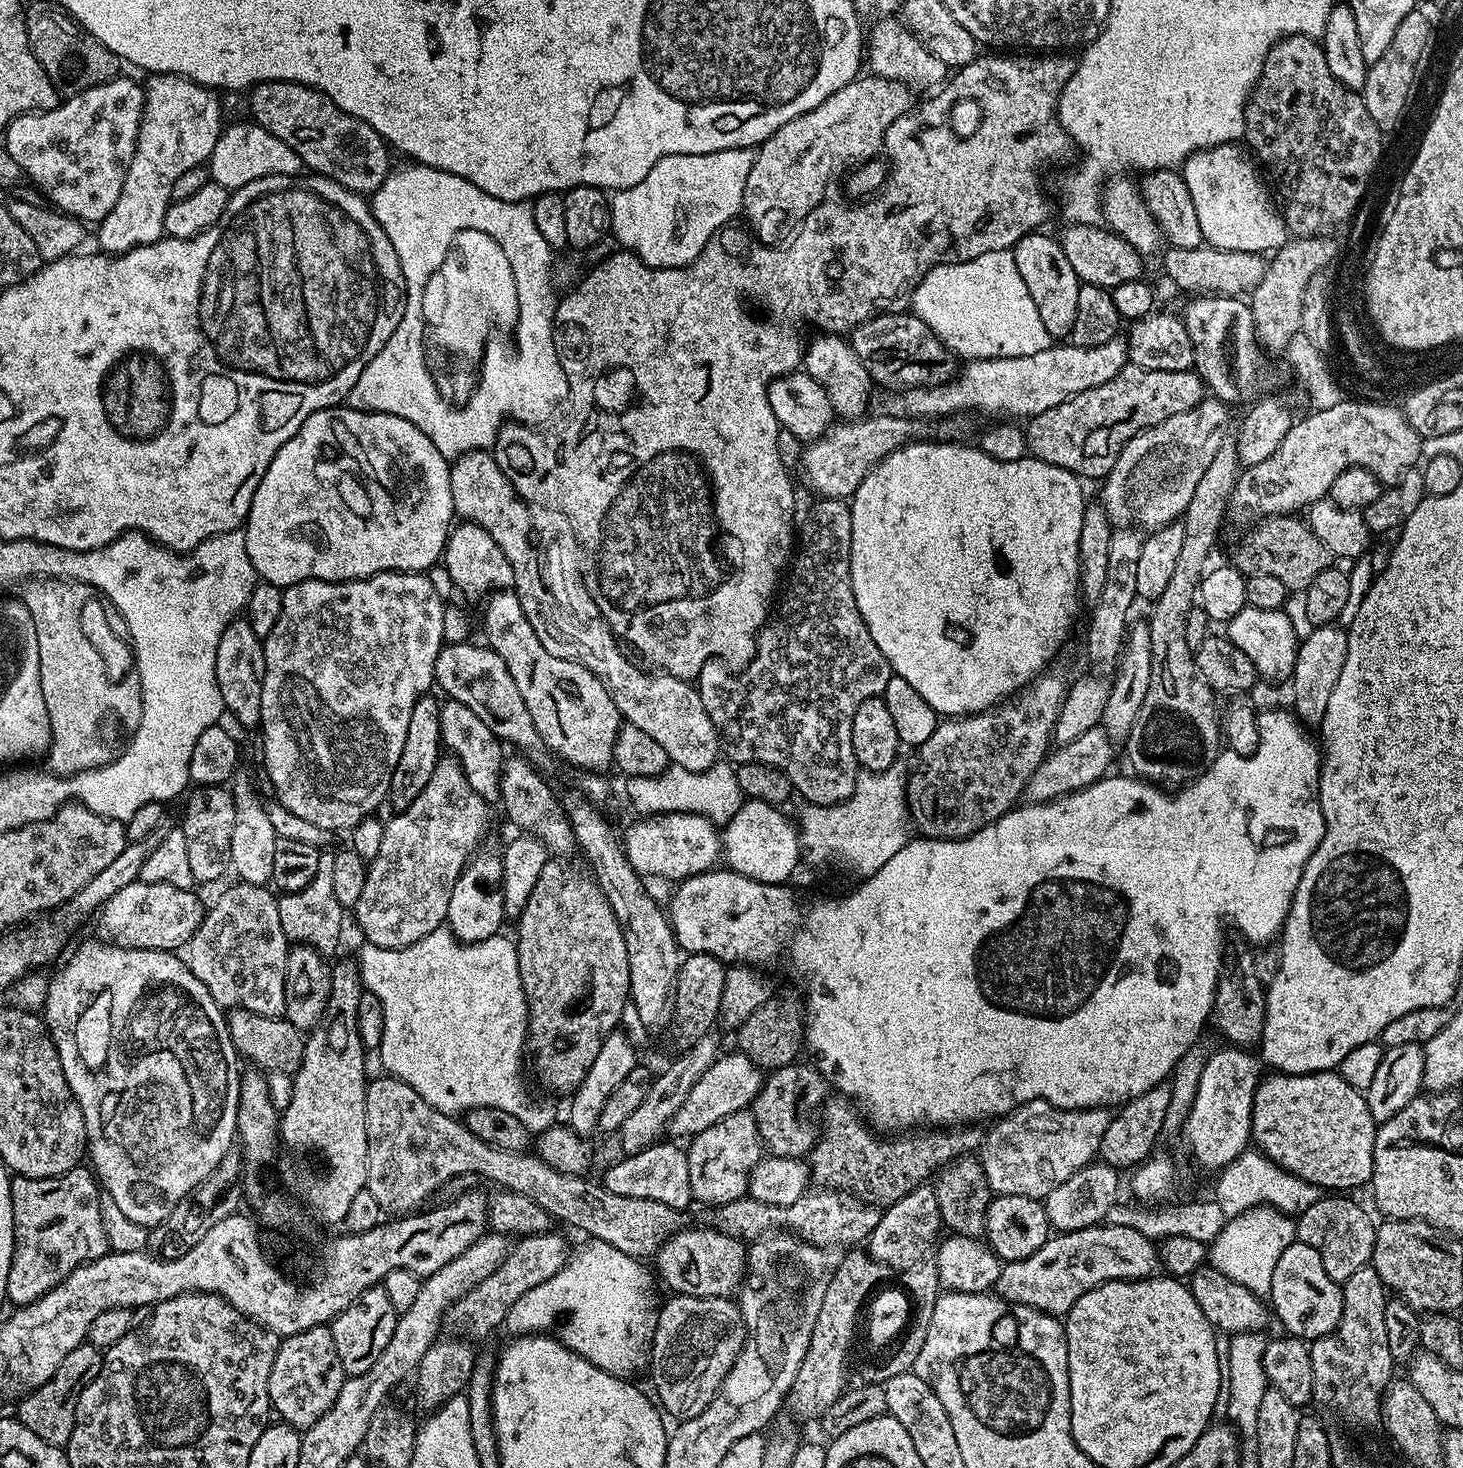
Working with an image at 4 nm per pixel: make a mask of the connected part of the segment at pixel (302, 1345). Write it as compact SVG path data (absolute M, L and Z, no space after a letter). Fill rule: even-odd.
M319 1324L310 1330L302 1330L293 1336L285 1336L276 1351L274 1366L270 1370L268 1403L283 1423L303 1430L314 1426L338 1398L346 1377L342 1362L338 1362L338 1350L334 1350L331 1327Z

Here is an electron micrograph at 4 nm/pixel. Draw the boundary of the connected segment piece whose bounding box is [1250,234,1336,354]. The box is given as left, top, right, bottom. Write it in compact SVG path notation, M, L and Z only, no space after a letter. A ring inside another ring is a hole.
M1331 235L1298 236L1289 239L1287 244L1275 249L1274 255L1267 261L1262 282L1250 294L1250 307L1254 314L1256 338L1261 349L1269 353L1283 353L1296 332L1301 331L1302 296L1307 283L1314 274L1325 271L1327 264L1336 256L1336 244Z

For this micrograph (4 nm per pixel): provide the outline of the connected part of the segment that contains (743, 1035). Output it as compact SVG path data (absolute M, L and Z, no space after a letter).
M777 991L766 1003L758 1006L742 1026L735 1029L735 1047L745 1052L753 1062L769 1069L784 1068L793 1063L796 1056L805 1047L804 1029L806 1027L806 1000L799 991L780 992Z

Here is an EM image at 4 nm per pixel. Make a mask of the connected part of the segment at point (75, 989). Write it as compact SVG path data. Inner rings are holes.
M95 942L84 944L68 960L68 965L48 984L47 1000L42 1009L42 1019L48 1025L54 1046L58 1050L58 1058L62 1062L62 1070L66 1074L66 1082L82 1110L82 1118L86 1122L87 1155L94 1175L107 1199L130 1222L138 1222L145 1226L161 1224L179 1204L191 1197L197 1186L222 1162L224 1155L234 1147L236 1135L236 1119L238 1118L238 1102L240 1101L241 1061L234 1042L230 1038L230 1030L225 1009L214 1002L210 990L194 978L187 963L179 960L176 952L162 950L146 950L145 948L119 948L117 944Z

